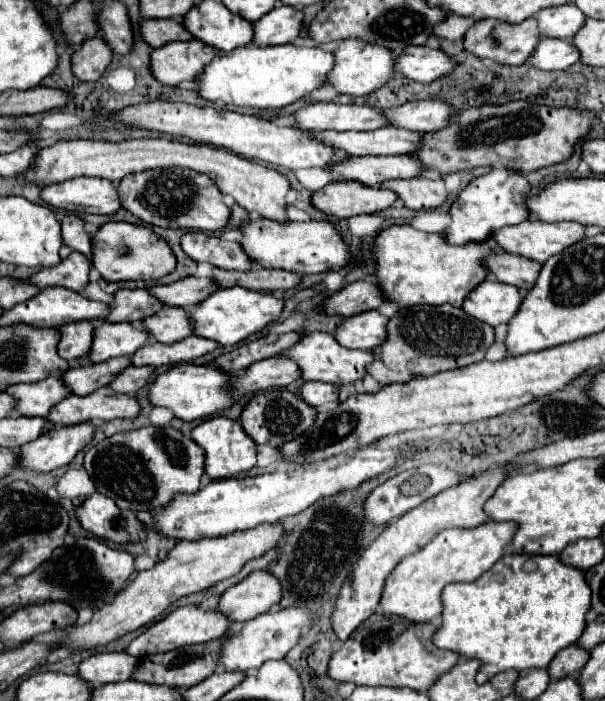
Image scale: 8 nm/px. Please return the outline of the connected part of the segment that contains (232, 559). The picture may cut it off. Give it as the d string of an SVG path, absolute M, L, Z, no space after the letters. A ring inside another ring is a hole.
M264 523L264 527L254 527L252 531L238 531L236 535L228 535L224 539L200 539L200 543L176 543L176 547L168 553L168 557L156 563L148 571L140 571L136 579L116 595L112 605L104 605L94 611L92 621L86 625L68 627L68 637L62 641L62 647L70 651L92 649L96 645L106 645L128 631L136 631L138 627L160 617L174 601L206 591L222 579L236 575L248 561L262 557L270 549L274 549L286 535L286 529L280 523Z

